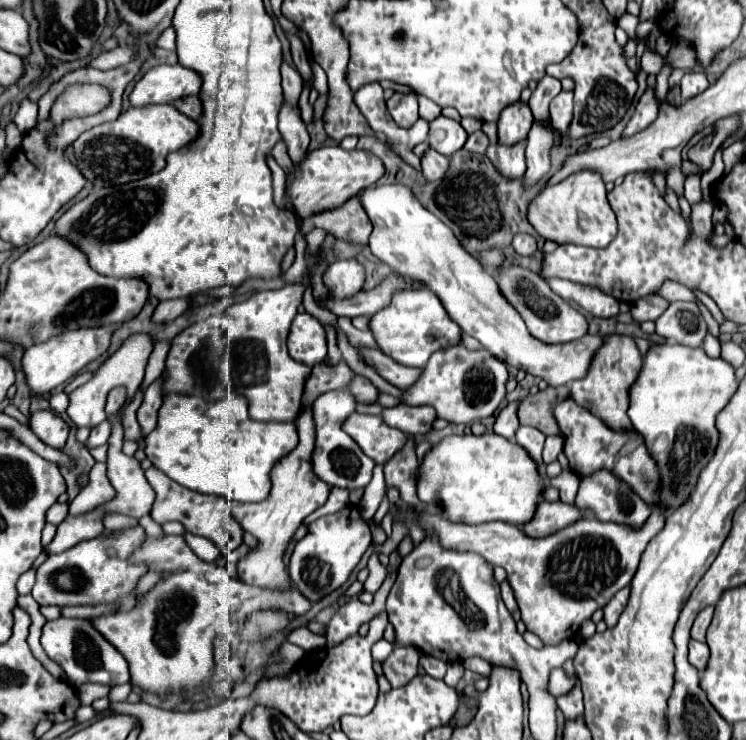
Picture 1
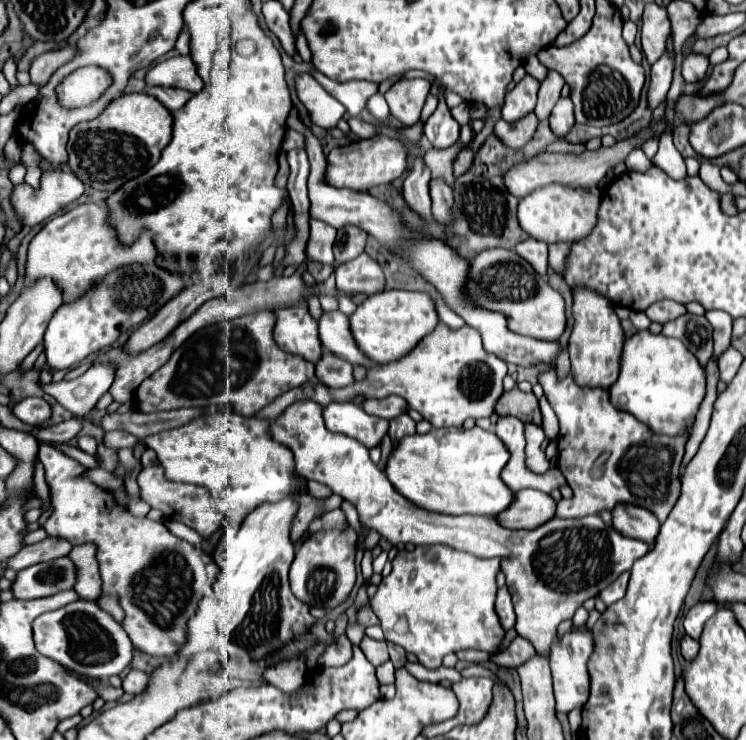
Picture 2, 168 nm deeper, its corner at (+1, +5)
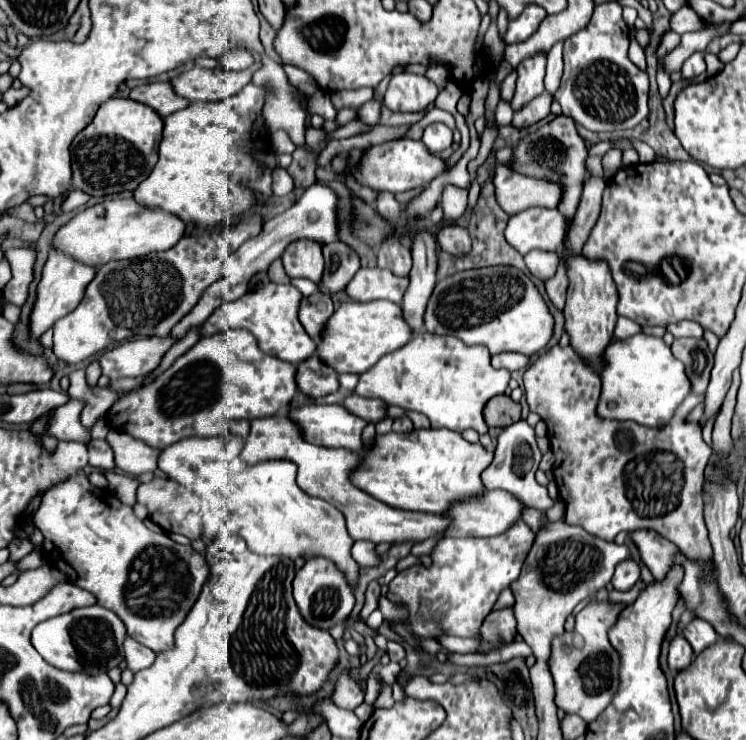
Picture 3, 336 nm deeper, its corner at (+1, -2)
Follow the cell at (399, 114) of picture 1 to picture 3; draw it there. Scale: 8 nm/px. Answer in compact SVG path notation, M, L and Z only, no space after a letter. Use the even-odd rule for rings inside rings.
M401 72L391 78L385 92L385 104L393 112L423 112L437 94L439 88L425 76Z

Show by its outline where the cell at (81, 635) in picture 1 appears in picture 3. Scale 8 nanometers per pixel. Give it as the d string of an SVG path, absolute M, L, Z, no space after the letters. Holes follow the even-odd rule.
M103 606L75 608L67 614L45 620L33 628L33 648L43 656L45 662L59 670L83 672L89 676L107 674L123 662L123 638L125 626L119 616Z

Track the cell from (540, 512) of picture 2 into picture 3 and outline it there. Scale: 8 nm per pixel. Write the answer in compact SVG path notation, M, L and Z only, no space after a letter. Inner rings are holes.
M487 490L483 494L483 498L475 498L475 500L465 500L455 504L449 514L453 518L453 526L447 530L447 536L459 538L459 536L499 536L503 532L507 532L513 524L517 524L519 520L523 520L523 510L527 506L519 504L519 500L513 494L507 494L505 490Z

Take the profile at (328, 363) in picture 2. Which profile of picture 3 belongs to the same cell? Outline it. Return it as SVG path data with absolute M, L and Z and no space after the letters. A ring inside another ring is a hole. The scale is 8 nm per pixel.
M311 356L297 366L297 386L309 398L323 398L339 390L339 374L331 370L331 366L323 366L319 358Z

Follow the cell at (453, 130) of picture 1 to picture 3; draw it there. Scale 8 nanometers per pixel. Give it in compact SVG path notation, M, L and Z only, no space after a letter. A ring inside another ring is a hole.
M431 124L423 132L423 144L429 152L441 152L451 148L453 144L453 132L445 124Z

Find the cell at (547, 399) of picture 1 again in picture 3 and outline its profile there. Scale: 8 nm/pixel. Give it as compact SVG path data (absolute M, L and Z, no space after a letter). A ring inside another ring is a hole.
M501 394L501 396L495 396L487 402L483 416L485 416L489 426L505 428L505 426L521 420L521 404L513 402L509 396Z

